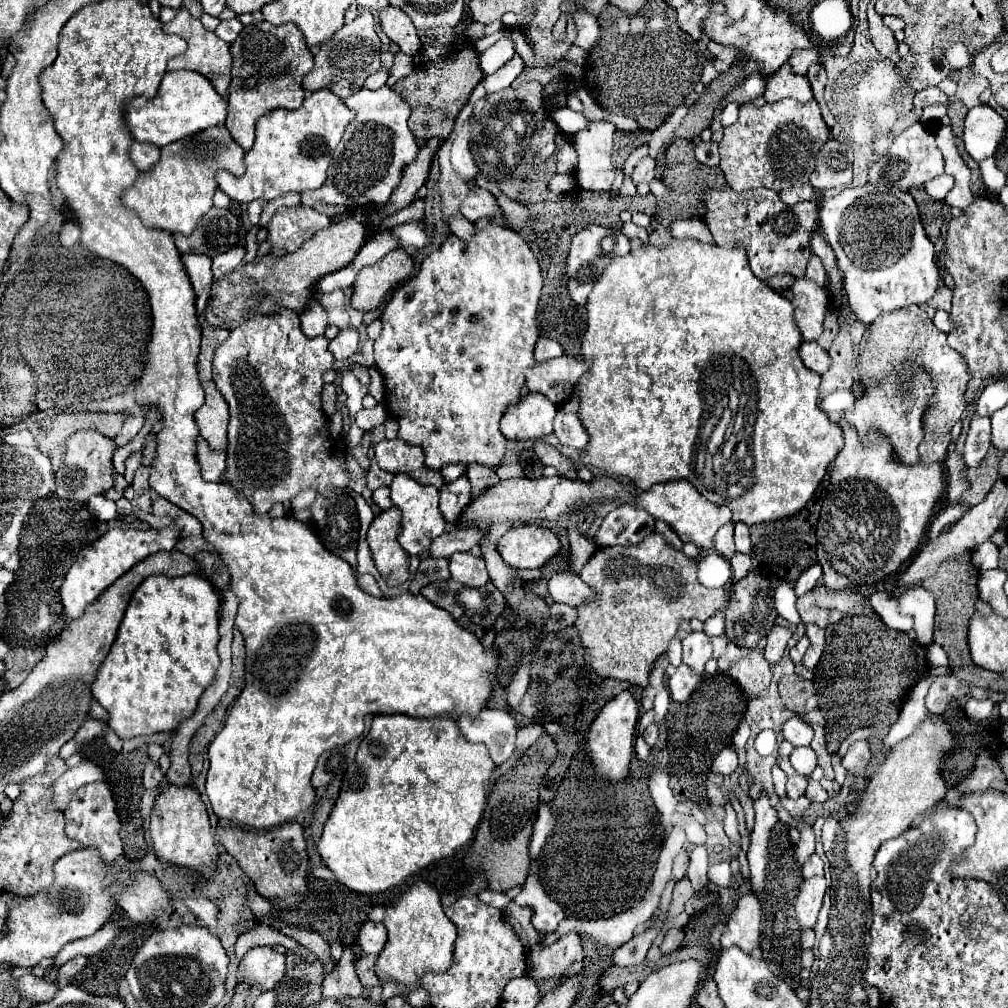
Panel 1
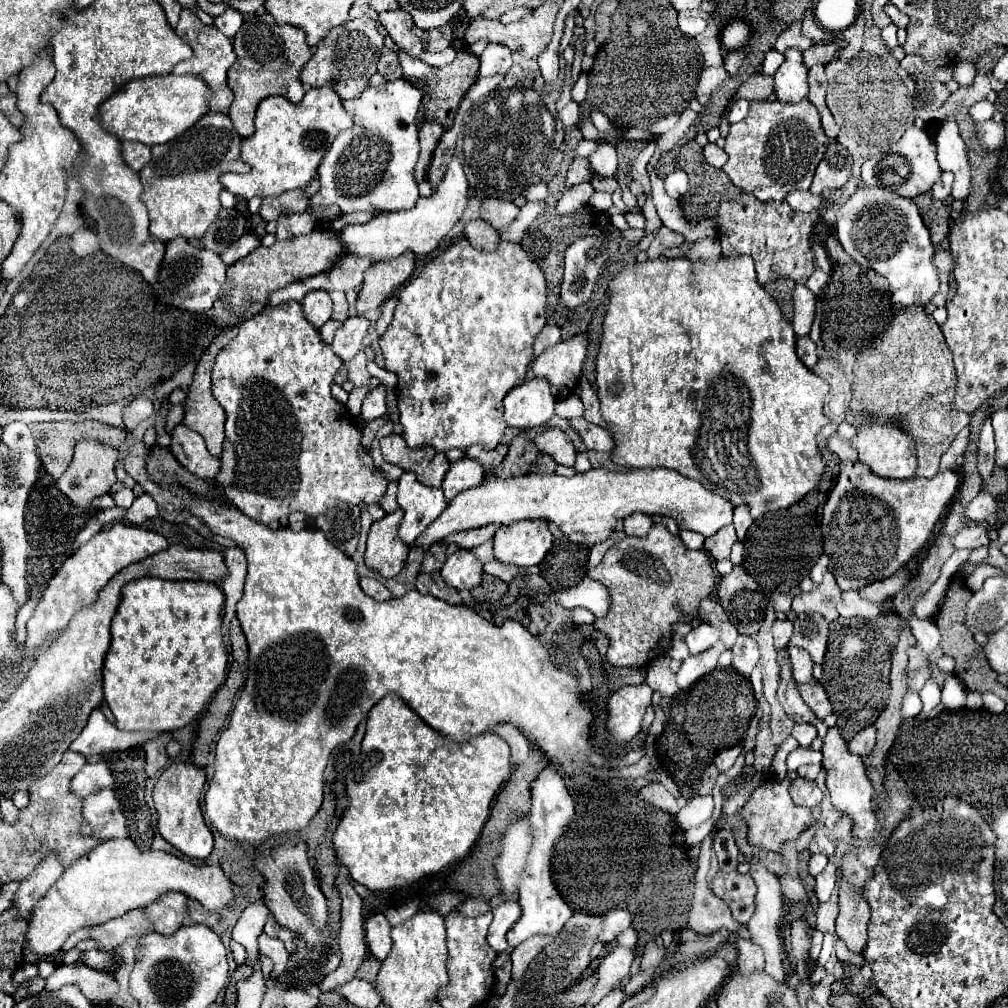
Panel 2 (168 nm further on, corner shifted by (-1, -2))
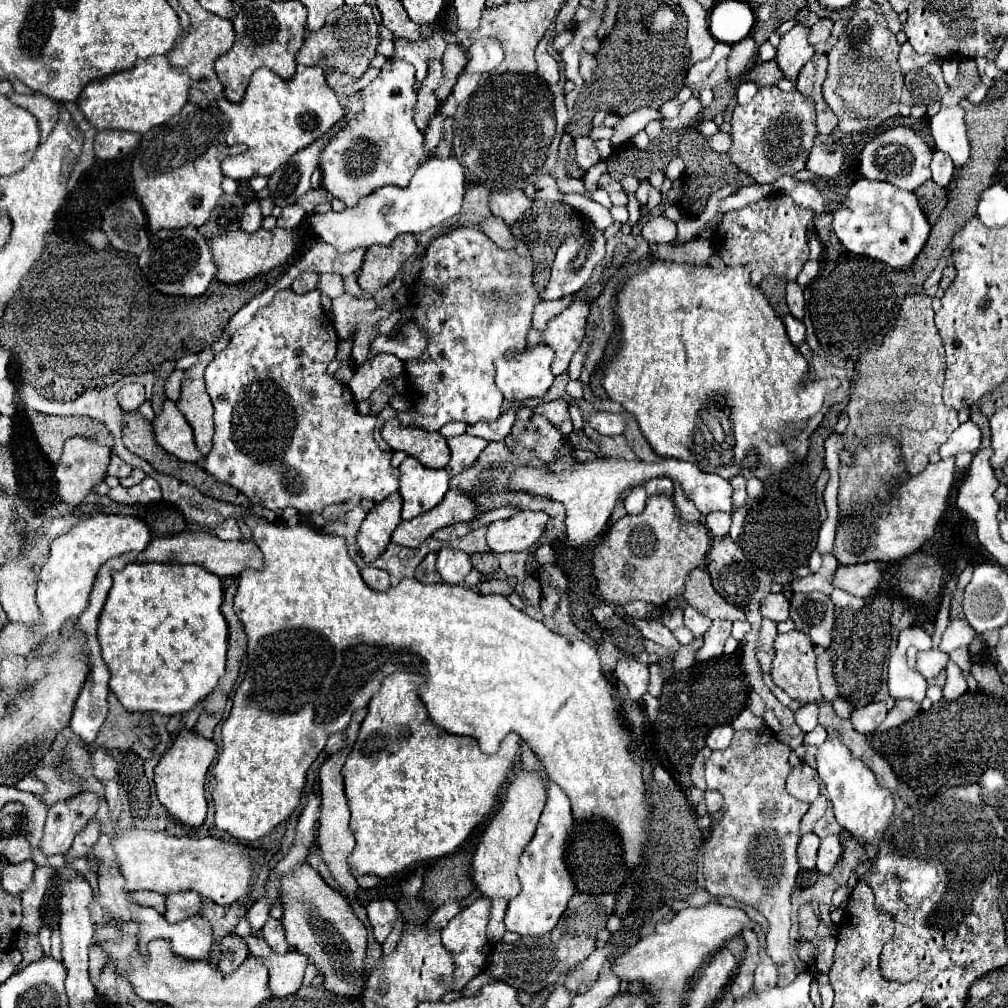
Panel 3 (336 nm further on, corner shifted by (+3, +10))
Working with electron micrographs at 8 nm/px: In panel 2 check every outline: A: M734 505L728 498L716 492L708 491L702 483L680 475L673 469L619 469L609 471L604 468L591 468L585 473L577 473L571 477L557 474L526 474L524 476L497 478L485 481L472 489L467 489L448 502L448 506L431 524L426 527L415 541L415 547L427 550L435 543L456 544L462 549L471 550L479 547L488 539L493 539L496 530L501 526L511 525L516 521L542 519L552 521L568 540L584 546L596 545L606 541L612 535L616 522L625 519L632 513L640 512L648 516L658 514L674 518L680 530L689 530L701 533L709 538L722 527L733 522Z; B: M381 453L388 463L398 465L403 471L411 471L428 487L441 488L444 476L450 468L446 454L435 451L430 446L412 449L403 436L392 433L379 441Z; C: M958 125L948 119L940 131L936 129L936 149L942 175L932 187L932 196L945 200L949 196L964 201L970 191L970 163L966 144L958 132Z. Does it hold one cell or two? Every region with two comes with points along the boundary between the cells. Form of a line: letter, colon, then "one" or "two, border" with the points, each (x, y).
A: two, border (500, 526), (495, 522), (477, 528), (453, 532), (442, 541)
B: one
C: two, border (943, 172), (950, 171), (953, 174), (951, 195)

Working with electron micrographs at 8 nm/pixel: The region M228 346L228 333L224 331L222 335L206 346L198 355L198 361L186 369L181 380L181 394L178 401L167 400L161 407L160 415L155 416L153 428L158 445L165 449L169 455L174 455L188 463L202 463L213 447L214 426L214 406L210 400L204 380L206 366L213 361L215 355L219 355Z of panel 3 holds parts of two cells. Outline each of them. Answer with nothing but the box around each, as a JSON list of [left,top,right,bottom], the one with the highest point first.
[[176,331,228,458],[153,400,203,463]]

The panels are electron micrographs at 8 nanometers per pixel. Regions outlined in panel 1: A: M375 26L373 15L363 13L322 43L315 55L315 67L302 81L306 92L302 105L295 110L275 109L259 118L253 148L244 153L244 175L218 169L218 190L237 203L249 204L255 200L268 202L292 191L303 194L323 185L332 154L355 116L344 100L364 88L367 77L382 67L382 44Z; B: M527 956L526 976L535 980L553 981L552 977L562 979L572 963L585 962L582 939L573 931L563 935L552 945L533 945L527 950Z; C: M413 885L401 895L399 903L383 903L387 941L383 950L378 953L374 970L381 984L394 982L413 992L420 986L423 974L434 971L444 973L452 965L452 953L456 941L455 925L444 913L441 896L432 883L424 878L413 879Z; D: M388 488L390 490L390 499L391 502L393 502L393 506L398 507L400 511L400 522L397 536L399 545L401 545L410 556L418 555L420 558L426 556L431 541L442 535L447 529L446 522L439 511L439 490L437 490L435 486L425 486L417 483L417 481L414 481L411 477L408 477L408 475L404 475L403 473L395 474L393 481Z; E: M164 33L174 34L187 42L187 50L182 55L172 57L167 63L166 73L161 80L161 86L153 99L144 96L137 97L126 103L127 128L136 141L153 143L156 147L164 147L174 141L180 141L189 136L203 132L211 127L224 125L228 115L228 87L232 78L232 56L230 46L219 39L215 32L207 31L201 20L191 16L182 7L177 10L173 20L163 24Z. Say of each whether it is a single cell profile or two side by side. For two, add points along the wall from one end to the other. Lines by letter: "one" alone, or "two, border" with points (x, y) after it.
A: two, border (306, 92), (310, 93), (321, 88), (328, 88), (343, 100)
B: one
C: one
D: one
E: two, border (166, 71), (177, 69), (196, 70), (227, 100)

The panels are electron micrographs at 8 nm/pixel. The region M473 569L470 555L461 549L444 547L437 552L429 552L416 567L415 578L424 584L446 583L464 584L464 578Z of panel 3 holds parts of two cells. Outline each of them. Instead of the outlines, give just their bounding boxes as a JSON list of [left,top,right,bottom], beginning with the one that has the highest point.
[[436,547,473,585],[415,552,443,584]]

